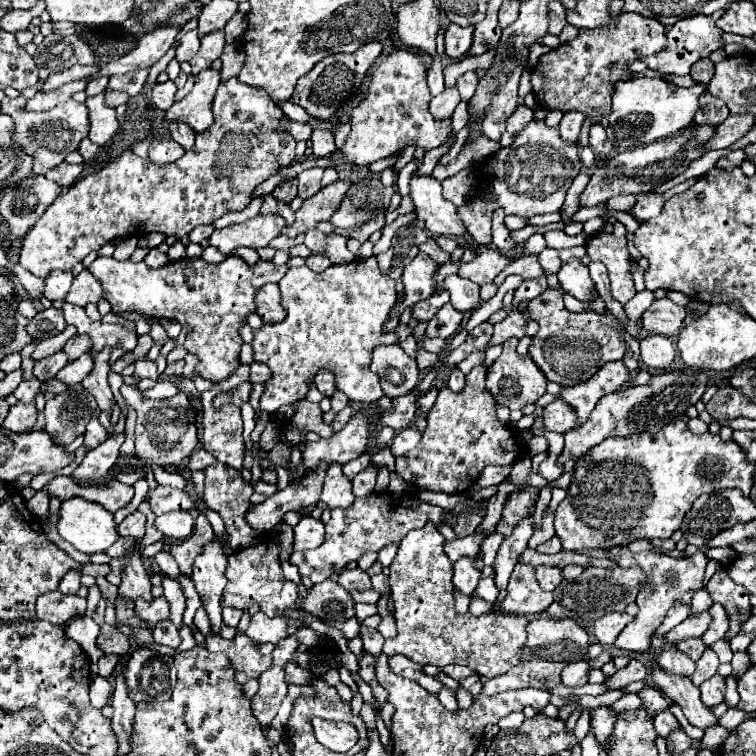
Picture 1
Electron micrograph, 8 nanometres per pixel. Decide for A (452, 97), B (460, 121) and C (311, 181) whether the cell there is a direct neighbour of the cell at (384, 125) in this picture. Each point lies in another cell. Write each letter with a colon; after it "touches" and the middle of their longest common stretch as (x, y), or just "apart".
A: touches (432, 115)
B: touches (451, 125)
C: apart

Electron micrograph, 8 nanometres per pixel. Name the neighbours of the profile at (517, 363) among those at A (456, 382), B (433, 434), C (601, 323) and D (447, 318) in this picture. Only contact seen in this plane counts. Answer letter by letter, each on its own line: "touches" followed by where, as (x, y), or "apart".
A: apart
B: touches (487, 389)
C: touches (538, 366)
D: apart

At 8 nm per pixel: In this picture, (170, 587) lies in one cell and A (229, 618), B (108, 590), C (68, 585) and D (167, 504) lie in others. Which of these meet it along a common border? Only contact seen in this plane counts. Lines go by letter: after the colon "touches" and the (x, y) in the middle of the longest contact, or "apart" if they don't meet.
A: apart
B: apart
C: apart
D: apart

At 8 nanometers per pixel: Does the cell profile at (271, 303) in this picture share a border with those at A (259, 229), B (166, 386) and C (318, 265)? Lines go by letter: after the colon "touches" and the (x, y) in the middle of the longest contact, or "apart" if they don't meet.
A: apart
B: apart
C: apart

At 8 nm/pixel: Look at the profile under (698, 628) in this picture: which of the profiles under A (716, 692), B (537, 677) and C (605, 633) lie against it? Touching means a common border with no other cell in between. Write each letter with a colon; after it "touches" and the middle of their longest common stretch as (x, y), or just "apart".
A: apart
B: apart
C: apart

